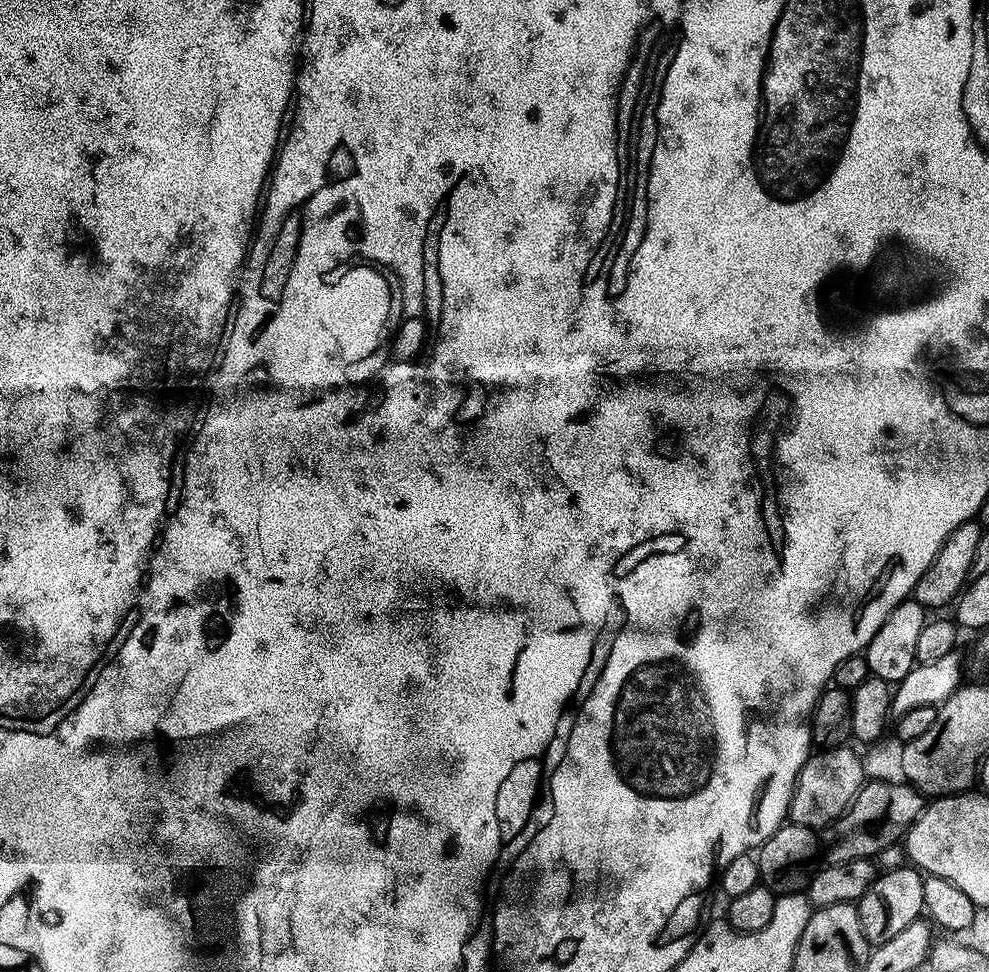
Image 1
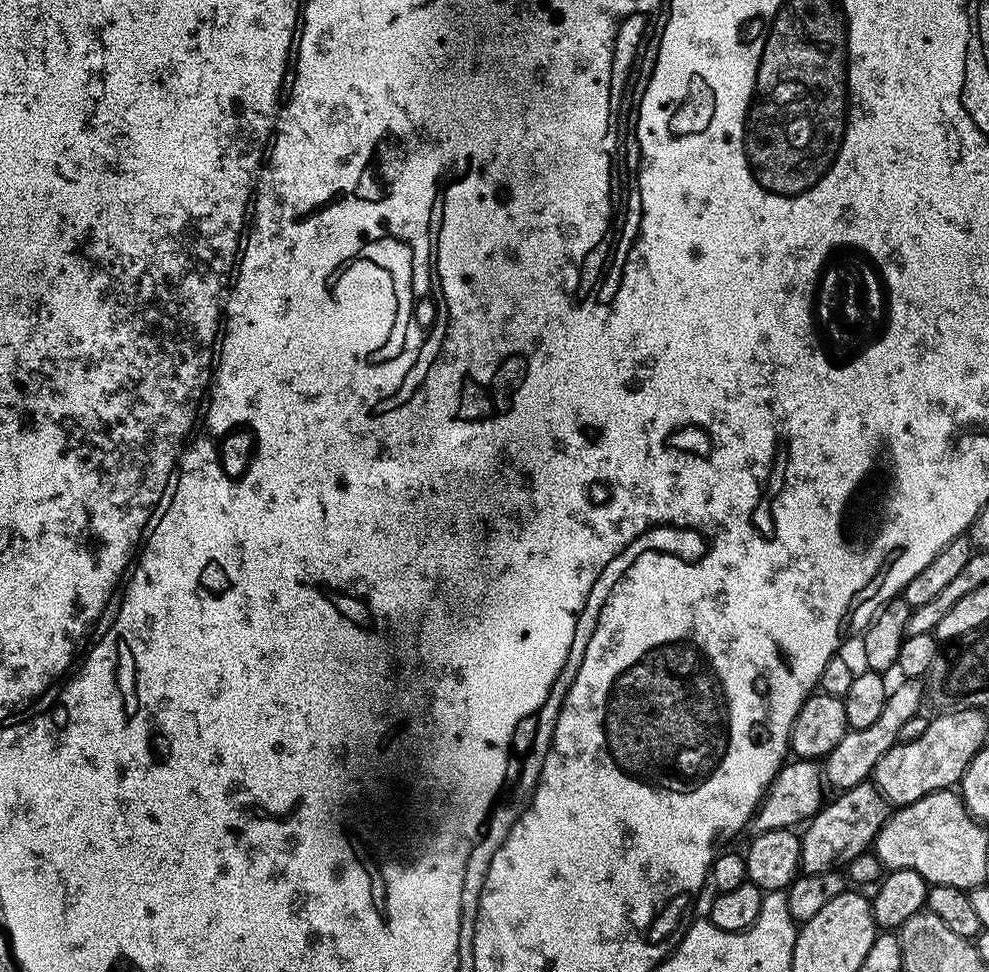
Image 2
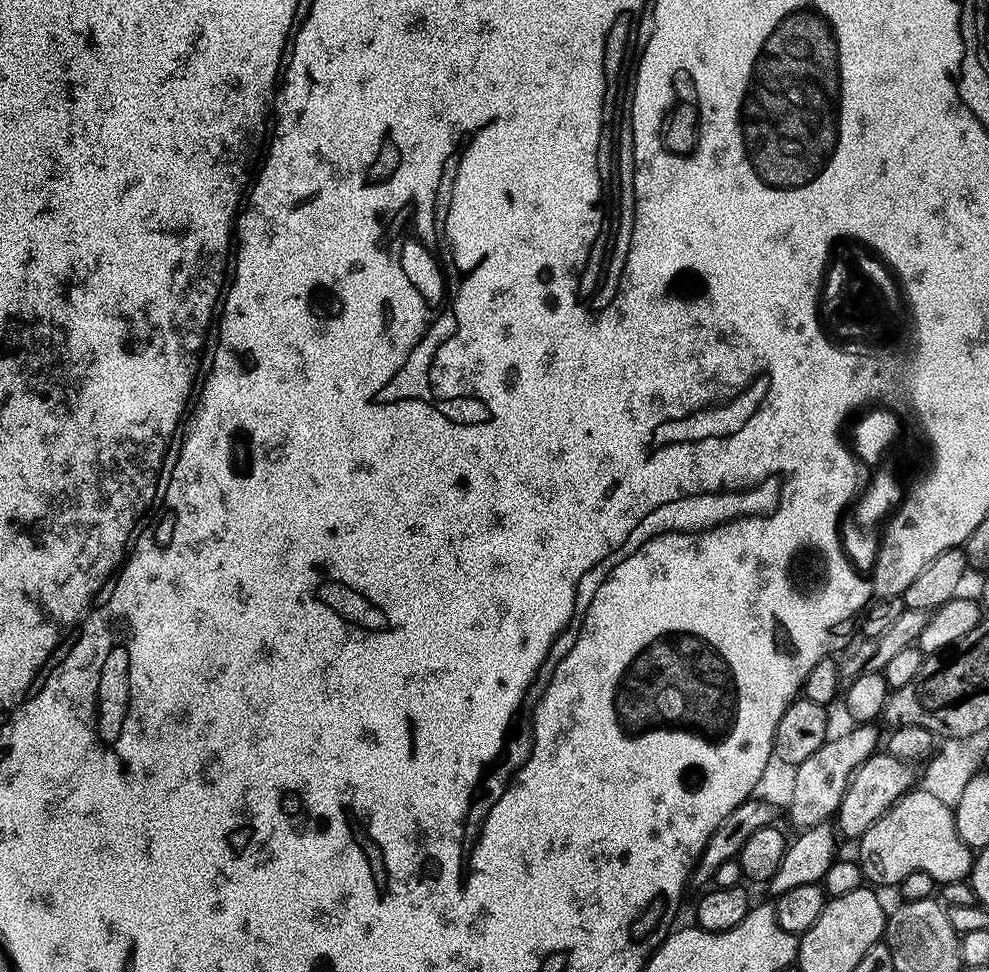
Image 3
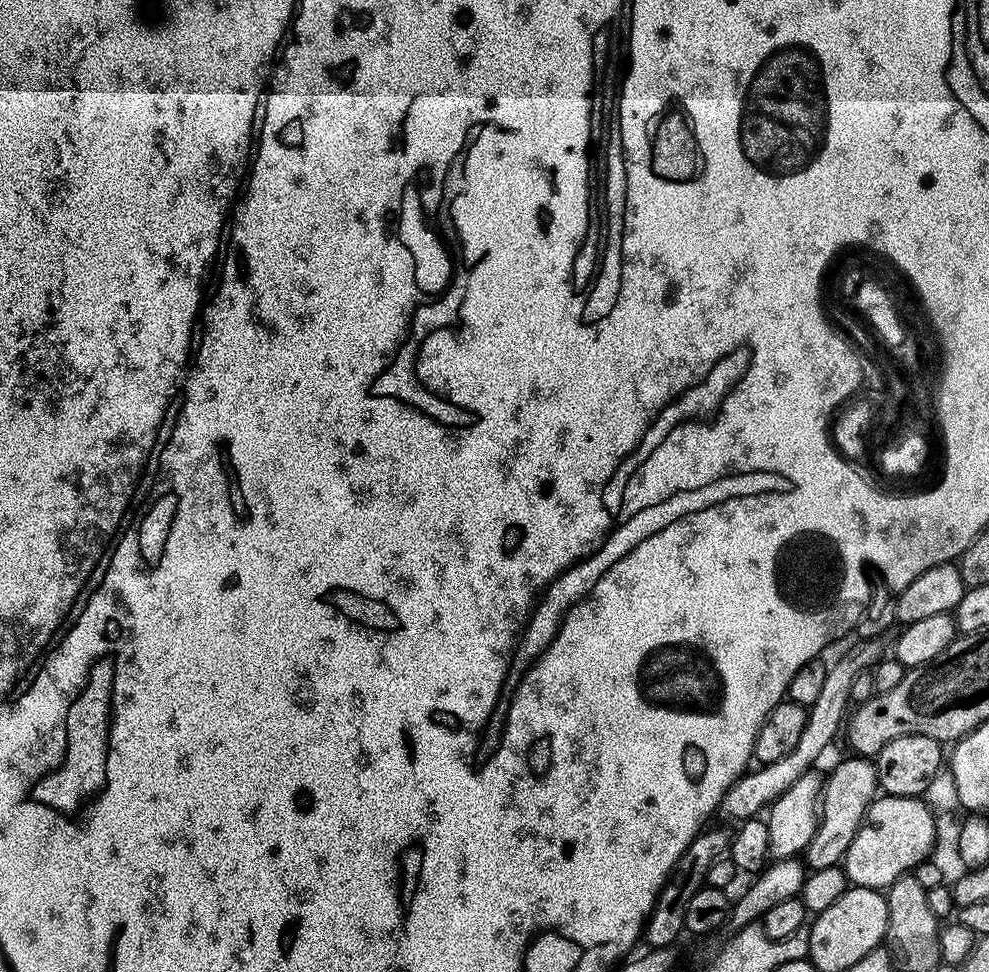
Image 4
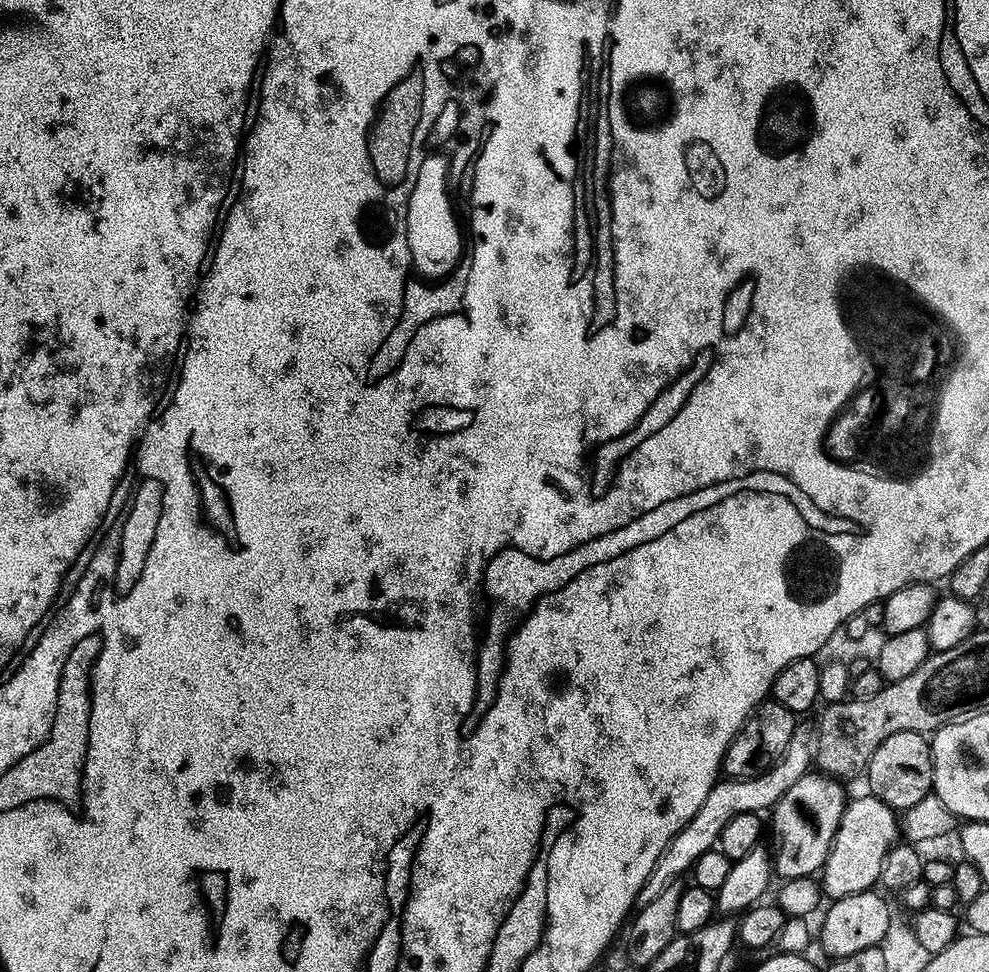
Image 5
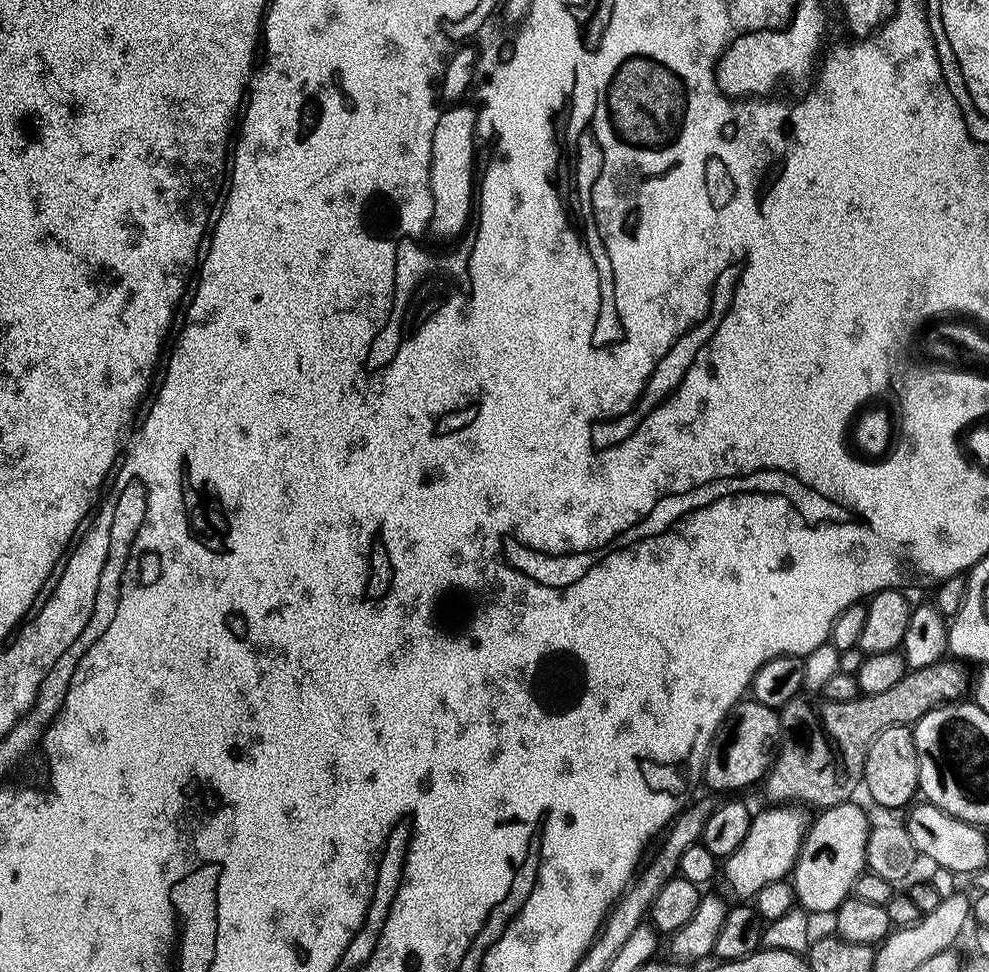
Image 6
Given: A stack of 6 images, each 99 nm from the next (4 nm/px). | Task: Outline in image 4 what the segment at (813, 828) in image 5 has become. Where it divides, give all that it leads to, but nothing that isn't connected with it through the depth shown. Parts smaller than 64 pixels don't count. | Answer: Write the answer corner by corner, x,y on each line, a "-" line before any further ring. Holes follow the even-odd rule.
853,755
851,759
842,761
823,781
816,833
806,849
809,869
835,868
843,861
854,834
864,822
868,807
878,795
875,763
863,756

